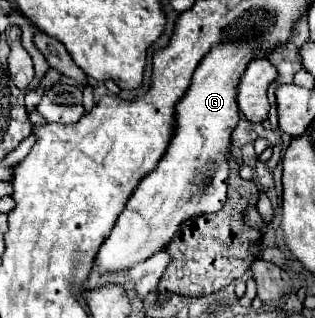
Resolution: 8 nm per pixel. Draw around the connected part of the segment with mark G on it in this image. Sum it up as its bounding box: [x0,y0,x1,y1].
[97,43,255,273]

